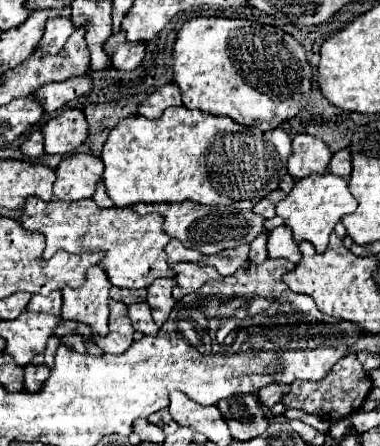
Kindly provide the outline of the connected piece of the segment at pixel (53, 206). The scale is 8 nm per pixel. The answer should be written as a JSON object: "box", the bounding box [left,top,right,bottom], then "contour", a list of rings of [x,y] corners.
{"box":[21,197,173,287],"contour":[[[27,197],[23,207],[21,225],[29,231],[43,233],[47,239],[45,257],[49,259],[55,251],[105,251],[103,267],[109,281],[117,287],[149,287],[157,277],[173,277],[173,269],[167,263],[165,245],[169,235],[163,231],[163,217],[159,213],[139,215],[133,209],[107,207],[101,209],[93,199],[81,201],[51,201],[43,203],[37,197]]]}

